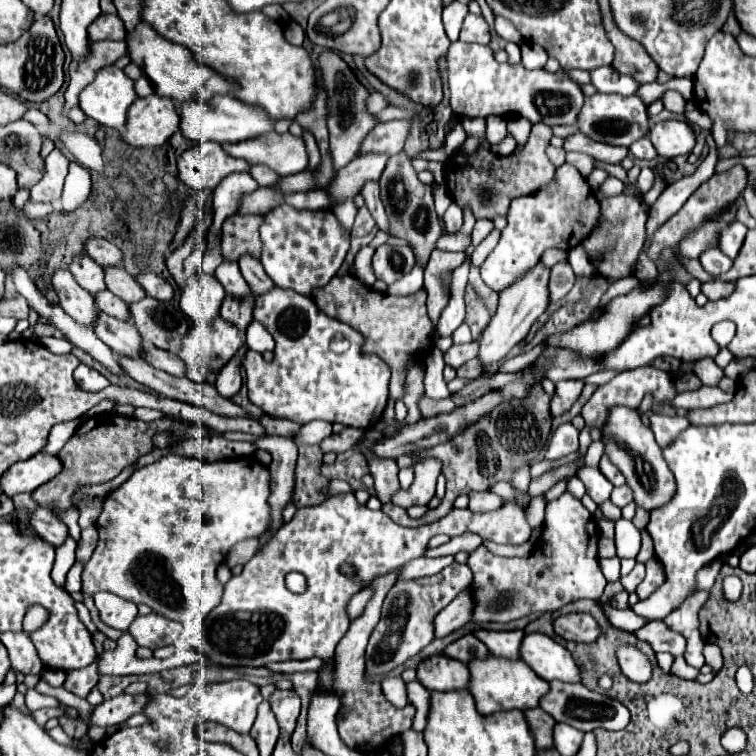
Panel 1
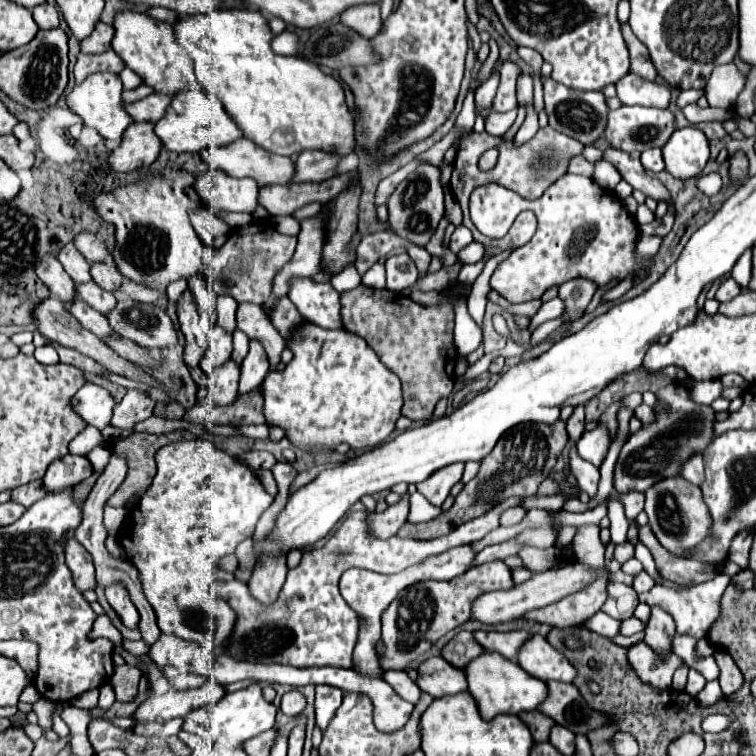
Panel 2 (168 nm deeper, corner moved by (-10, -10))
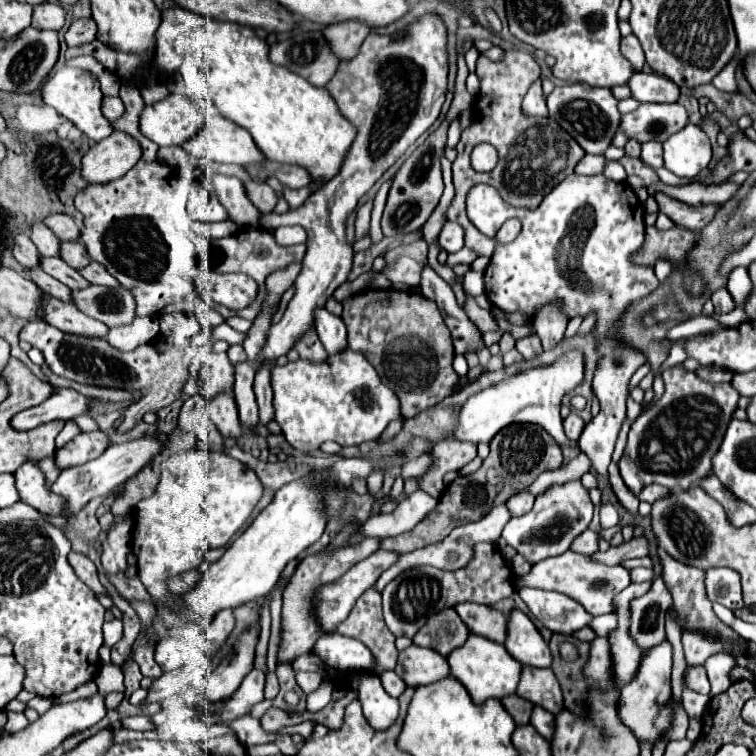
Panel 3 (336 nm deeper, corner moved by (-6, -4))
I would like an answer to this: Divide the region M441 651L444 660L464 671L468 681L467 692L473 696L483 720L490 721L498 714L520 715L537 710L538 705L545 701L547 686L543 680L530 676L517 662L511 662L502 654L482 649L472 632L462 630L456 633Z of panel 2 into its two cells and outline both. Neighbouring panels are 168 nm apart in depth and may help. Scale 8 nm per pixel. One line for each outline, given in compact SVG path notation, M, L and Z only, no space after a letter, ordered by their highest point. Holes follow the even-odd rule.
M466 630L456 633L441 651L441 657L459 669L469 665L470 661L481 657L481 654L485 652L482 646L479 646L472 632L466 632Z
M485 650L481 657L474 658L474 661L461 669L468 681L467 692L473 696L480 717L486 721L498 717L498 714L520 715L526 711L537 710L547 696L547 686L543 680L530 676L517 662L511 662L500 653Z

